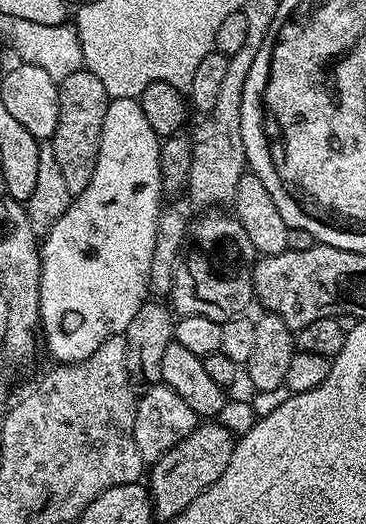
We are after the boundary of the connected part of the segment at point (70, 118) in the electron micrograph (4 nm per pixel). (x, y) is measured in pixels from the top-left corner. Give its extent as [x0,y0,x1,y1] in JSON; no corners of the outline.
[48,68,112,196]

